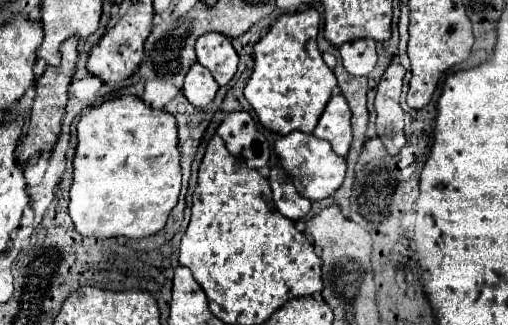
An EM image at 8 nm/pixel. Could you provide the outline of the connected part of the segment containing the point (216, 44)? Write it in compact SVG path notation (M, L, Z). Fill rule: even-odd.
M205 33L197 41L197 61L211 71L219 85L227 85L237 71L237 53L229 37L221 33Z

